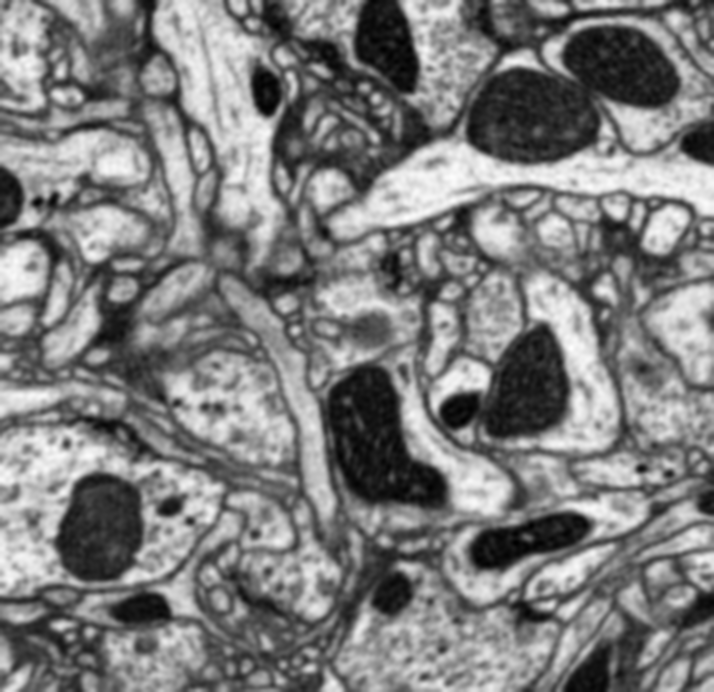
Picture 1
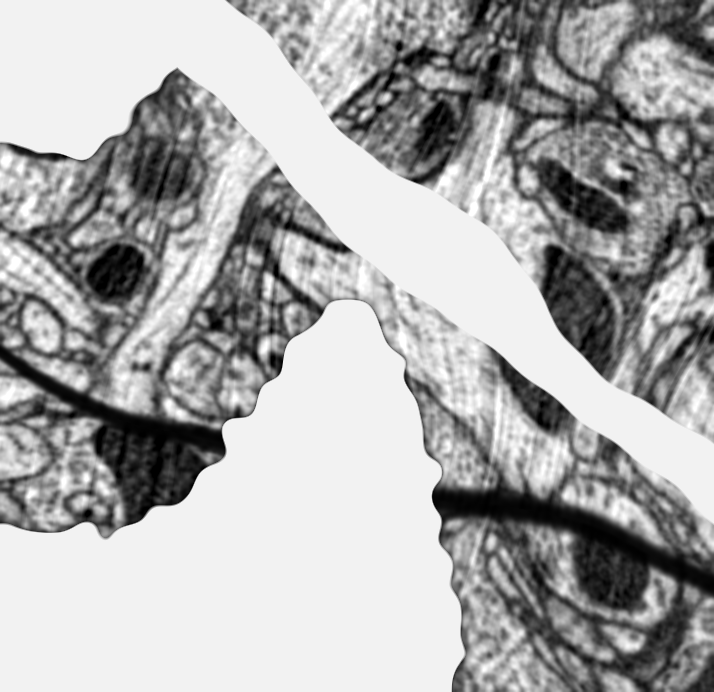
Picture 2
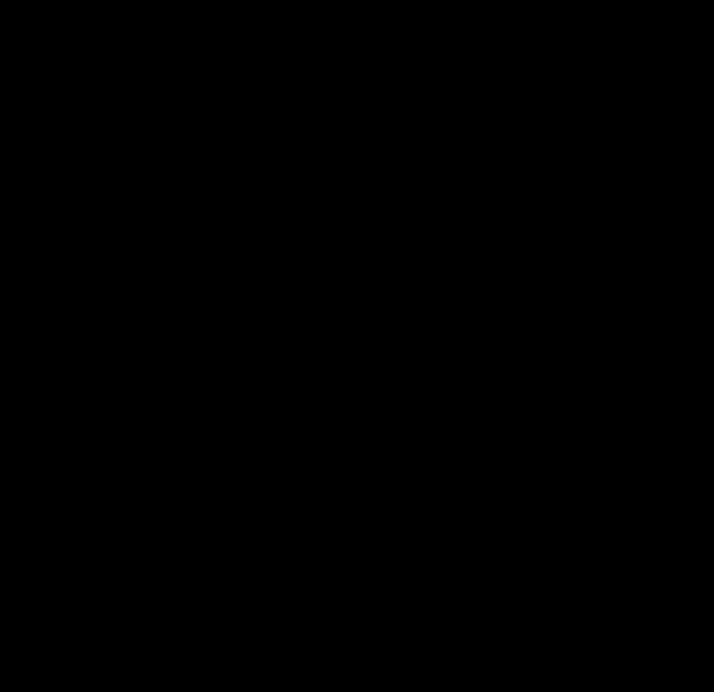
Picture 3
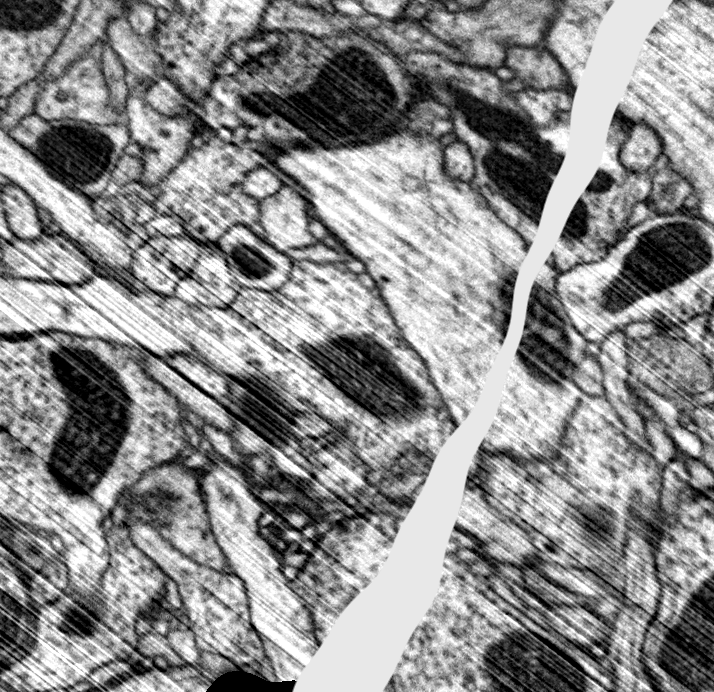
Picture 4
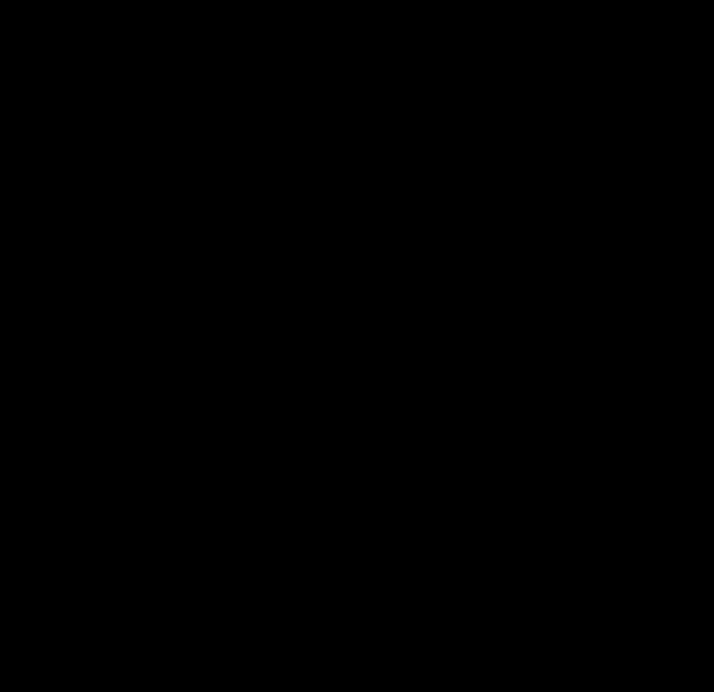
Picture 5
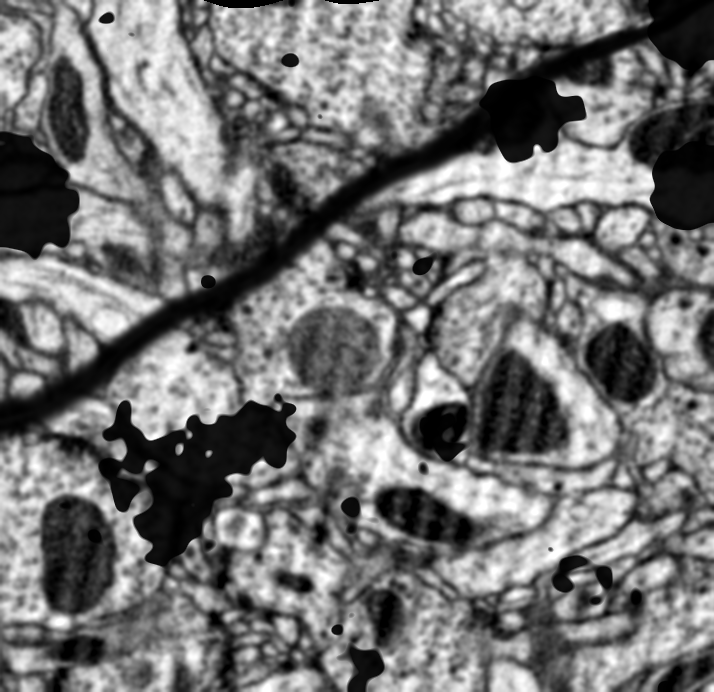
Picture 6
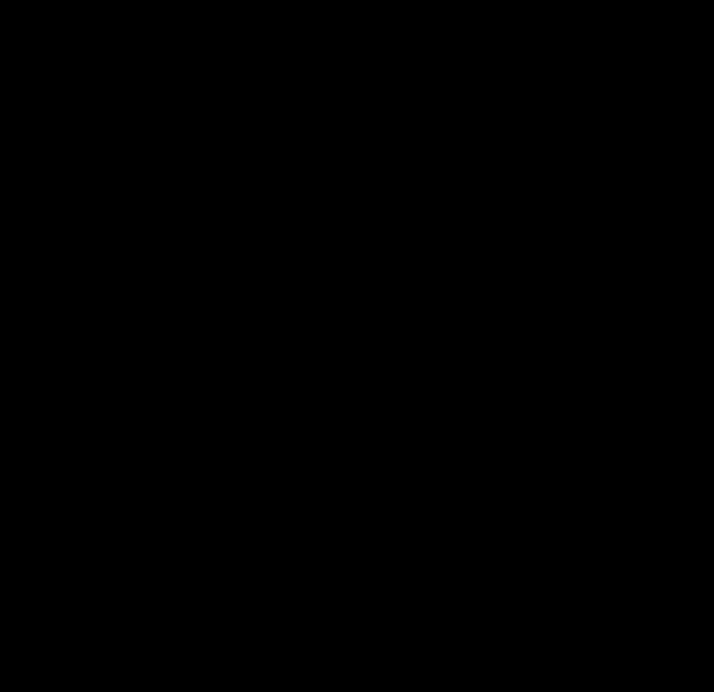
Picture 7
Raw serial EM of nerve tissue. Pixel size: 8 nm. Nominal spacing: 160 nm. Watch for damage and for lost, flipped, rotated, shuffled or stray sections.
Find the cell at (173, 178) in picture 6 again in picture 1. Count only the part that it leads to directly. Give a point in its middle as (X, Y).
(203, 152)

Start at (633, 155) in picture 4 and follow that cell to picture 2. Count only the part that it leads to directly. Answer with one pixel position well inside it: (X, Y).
(669, 139)

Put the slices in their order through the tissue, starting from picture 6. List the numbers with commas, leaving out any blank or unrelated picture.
6, 1, 2, 4

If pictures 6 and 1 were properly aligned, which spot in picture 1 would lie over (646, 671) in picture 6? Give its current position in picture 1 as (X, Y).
(678, 651)

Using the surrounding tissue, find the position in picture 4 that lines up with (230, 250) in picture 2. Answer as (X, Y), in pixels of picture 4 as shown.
(203, 144)

